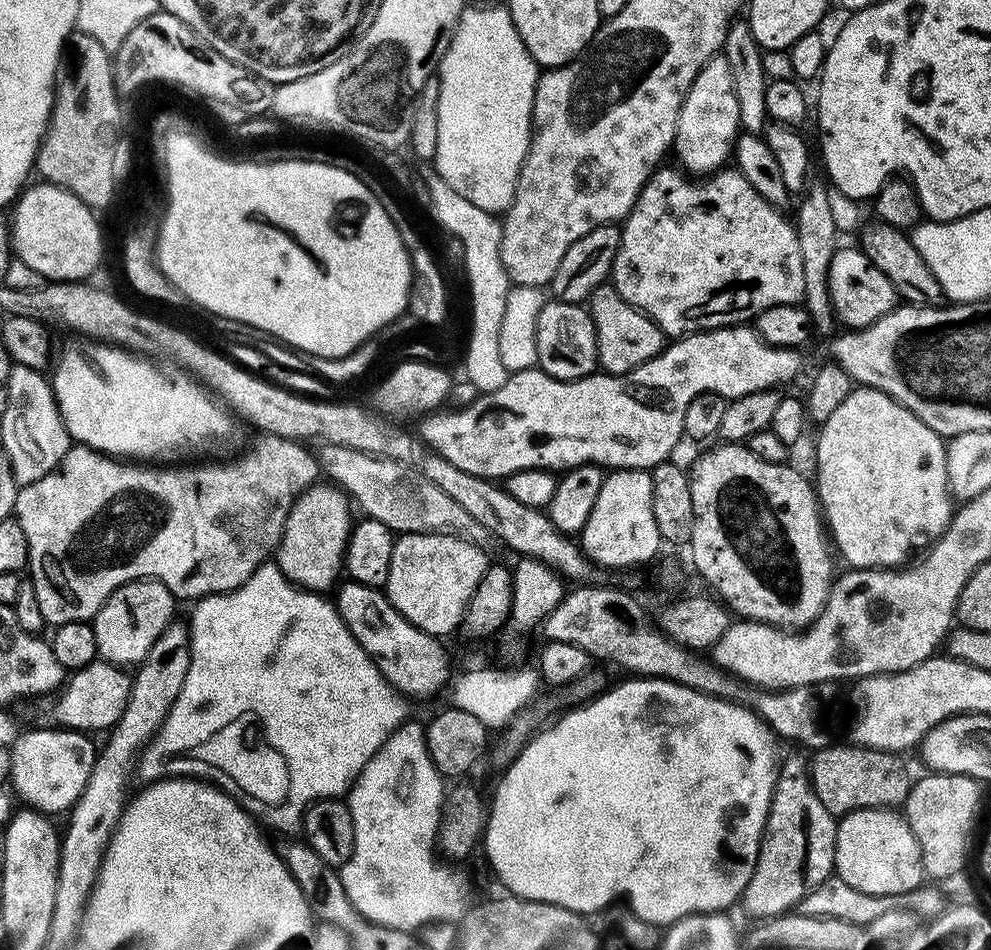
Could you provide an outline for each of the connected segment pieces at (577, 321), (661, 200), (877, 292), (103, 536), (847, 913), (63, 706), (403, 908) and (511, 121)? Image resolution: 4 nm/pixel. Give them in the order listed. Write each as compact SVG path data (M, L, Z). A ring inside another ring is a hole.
M555 298L545 302L538 314L536 345L538 346L536 363L541 372L550 374L550 378L580 380L597 371L596 327L584 304L567 304Z
M728 166L723 170L717 170L707 178L689 178L679 167L676 167L677 169L664 167L657 167L655 178L646 182L646 186L638 194L630 214L624 217L620 228L620 245L618 254L614 258L610 282L618 290L618 294L622 294L626 302L630 302L630 306L649 316L664 331L665 337L676 338L690 332L709 332L712 328L740 326L751 321L770 306L800 304L803 301L805 279L802 272L799 234L796 232L795 223L791 219L788 221L781 209L775 208L766 198L762 198L762 194L758 194L758 190L754 190L754 186L750 186L750 182L746 182L744 175L735 167Z
M858 246L836 249L829 266L828 288L835 319L841 325L844 323L843 327L848 330L869 328L898 307L894 282L890 282L890 278L886 278L886 274L882 274L882 270L878 270L878 266L874 266Z
M261 435L261 440L245 454L241 460L233 464L204 464L201 468L168 468L172 466L145 466L140 462L121 462L119 459L96 452L92 448L73 446L62 458L59 468L50 474L38 478L38 482L23 485L16 494L16 511L14 519L22 526L22 534L26 534L28 543L28 563L26 565L30 579L36 590L36 597L45 621L55 626L74 622L75 620L91 621L98 610L105 604L106 598L130 581L153 579L162 582L176 597L177 601L195 602L205 596L216 596L219 592L232 592L242 586L276 552L283 538L284 524L294 507L297 497L317 483L322 469L315 455L311 456L303 443L275 435Z
M833 874L818 886L814 886L814 890L804 893L803 898L800 899L798 911L814 918L822 918L823 916L826 918L842 918L845 922L854 922L865 926L872 924L874 918L879 918L882 914L886 914L895 908L904 908L907 912L913 912L921 918L935 918L941 916L946 907L944 892L940 889L943 887L928 887L921 886L901 896L895 896L894 894L886 894L885 896L862 894L862 890L854 890L854 886L850 886L850 882L846 882L841 876Z
M99 658L84 668L75 669L55 697L57 700L52 708L51 723L85 734L97 734L100 731L103 733L115 728L126 710L126 702L132 689L132 676L124 672L127 671Z
M405 722L401 724L400 727L394 730L394 734L390 734L390 738L386 738L386 742L380 747L378 754L374 754L374 758L370 758L370 762L366 762L362 774L358 774L358 778L352 783L352 788L346 793L346 803L352 815L352 821L354 822L354 846L349 860L339 867L338 878L350 898L352 907L355 908L359 916L364 916L368 921L381 924L383 927L415 933L433 921L455 921L457 918L463 917L464 913L468 911L470 905L473 903L474 897L472 897L472 888L468 885L467 874L459 872L456 869L459 867L445 862L438 855L436 831L440 829L440 817L446 793L446 785L444 786L446 780L445 777L440 775L439 770L434 766L434 762L428 753L426 738L424 737L425 725L423 723L412 723Z
M465 7L460 16L460 24L452 36L452 42L438 62L438 79L440 82L440 93L438 94L438 150L436 151L434 167L440 173L441 178L448 182L458 194L462 194L462 197L466 198L467 201L472 202L481 210L493 214L503 214L508 211L512 199L516 196L516 183L528 153L528 144L532 141L532 107L534 106L534 94L536 93L536 81L538 79L538 65L526 50L518 30L510 18L507 7Z

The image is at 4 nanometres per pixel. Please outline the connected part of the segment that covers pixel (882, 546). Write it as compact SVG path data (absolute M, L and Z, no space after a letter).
M853 387L845 401L819 425L814 487L835 551L853 568L894 568L909 563L912 548L927 549L948 528L954 511L947 478L945 437L877 388Z

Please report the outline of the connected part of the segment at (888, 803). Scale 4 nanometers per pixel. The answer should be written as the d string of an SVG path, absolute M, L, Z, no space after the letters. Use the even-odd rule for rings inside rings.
M855 742L848 744L829 743L825 748L815 749L810 756L810 777L813 790L826 806L826 810L836 813L857 812L859 808L886 808L896 810L908 798L912 789L913 777L908 777L908 768L903 764L901 757L895 752L883 752L877 748L865 748Z

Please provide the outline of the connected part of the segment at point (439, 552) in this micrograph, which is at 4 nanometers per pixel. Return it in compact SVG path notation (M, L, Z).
M405 532L395 537L394 554L390 558L390 578L386 585L388 600L414 627L437 638L444 638L447 632L461 627L470 598L478 582L482 582L482 574L490 563L490 557L468 540L471 539L447 532Z

